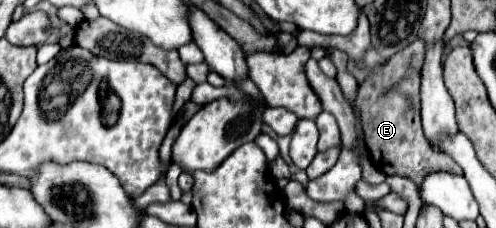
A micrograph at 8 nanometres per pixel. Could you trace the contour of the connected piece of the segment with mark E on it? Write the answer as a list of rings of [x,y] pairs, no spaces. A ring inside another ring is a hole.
[[[414,40],[408,44],[408,48],[400,50],[396,56],[392,56],[384,66],[380,66],[360,88],[356,96],[356,108],[362,112],[362,126],[366,132],[366,144],[370,152],[370,160],[376,170],[384,174],[396,174],[402,178],[412,180],[414,184],[422,184],[424,176],[430,172],[436,172],[438,168],[442,170],[452,170],[452,172],[462,172],[448,156],[442,156],[434,152],[422,132],[422,118],[420,118],[420,70],[424,66],[424,52],[426,52],[426,42],[424,40]]]

